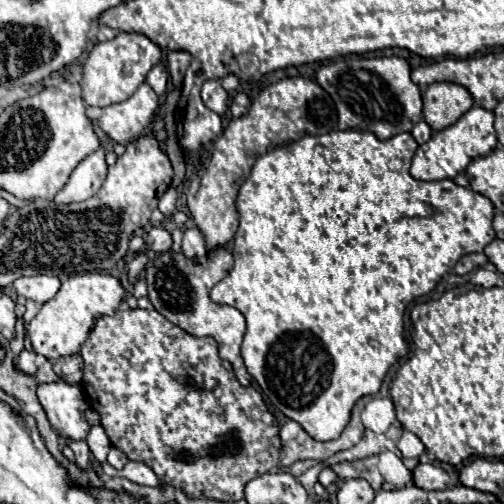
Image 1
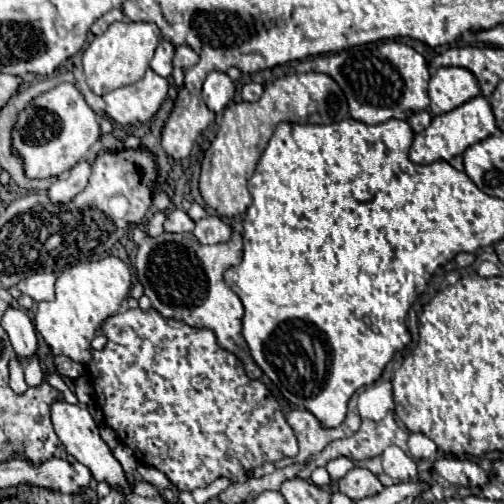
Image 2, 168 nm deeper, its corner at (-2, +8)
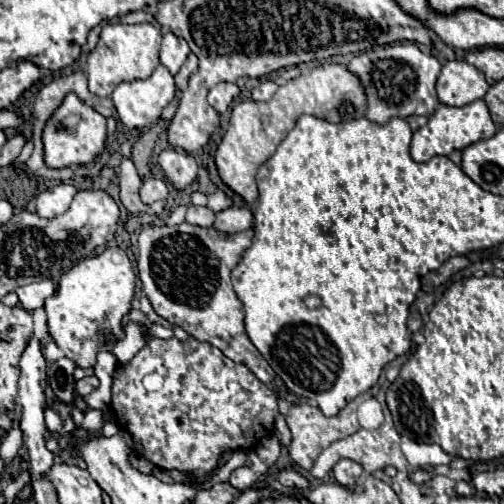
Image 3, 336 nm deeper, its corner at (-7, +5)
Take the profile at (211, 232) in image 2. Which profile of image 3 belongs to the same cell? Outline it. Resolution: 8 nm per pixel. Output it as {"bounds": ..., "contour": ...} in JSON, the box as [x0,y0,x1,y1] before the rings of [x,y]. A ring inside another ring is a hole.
{"bounds":[213,207,253,235],"contour":[[[229,207],[221,213],[217,213],[217,219],[213,223],[215,229],[231,235],[231,233],[239,233],[245,231],[253,225],[253,213],[247,207]]]}

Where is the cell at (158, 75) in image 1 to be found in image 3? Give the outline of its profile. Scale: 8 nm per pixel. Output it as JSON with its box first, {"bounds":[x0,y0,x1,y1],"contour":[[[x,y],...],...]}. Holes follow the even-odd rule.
{"bounds":[159,31,189,75],"contour":[[[167,31],[163,35],[163,43],[161,43],[161,49],[159,49],[159,57],[161,57],[161,63],[169,69],[171,75],[175,75],[179,71],[179,67],[185,63],[187,55],[189,55],[189,45],[185,43],[183,37],[177,37],[175,33]]]}

